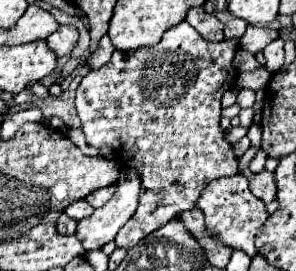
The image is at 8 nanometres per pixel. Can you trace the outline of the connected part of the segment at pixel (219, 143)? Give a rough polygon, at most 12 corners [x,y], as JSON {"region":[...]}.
{"region":[[187,21],[77,87],[87,145],[141,179],[117,247],[237,175],[233,41]]}

